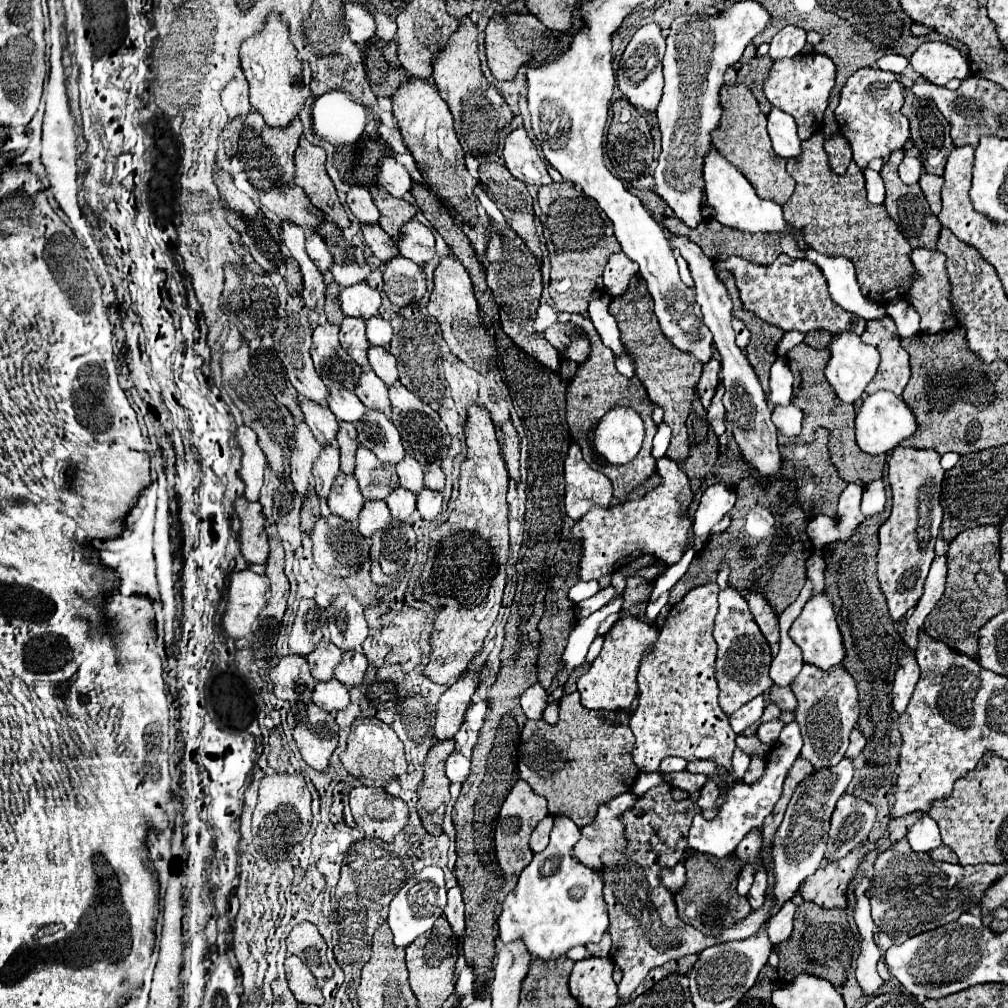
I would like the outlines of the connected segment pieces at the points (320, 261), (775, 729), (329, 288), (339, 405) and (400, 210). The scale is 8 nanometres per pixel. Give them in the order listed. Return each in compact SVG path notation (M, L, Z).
M318 233L306 235L306 253L322 273L328 273L328 269L332 267L332 255L328 253L328 247Z
M782 711L778 719L772 719L772 721L768 721L768 723L762 723L762 725L758 727L758 733L756 733L756 735L758 735L758 739L760 739L762 743L772 745L772 743L778 741L778 735L780 735L782 727L788 725L790 721L794 721L794 713Z
M326 275L326 305L324 305L324 311L326 311L328 323L334 323L334 325L340 325L342 319L344 319L344 313L342 313L340 303L338 303L338 291L340 291L340 287L336 285L336 281Z
M340 389L336 393L328 395L328 407L340 421L360 421L366 413L366 407L360 403L360 399L354 395L354 391Z
M370 187L370 195L372 195L372 199L380 211L378 225L396 241L400 235L400 227L416 215L416 207L404 199L392 197L382 187Z

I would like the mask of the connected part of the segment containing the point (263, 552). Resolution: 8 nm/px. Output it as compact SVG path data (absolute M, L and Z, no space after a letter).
M238 497L234 501L234 509L240 517L240 551L248 563L266 563L268 559L268 537L264 533L264 515L262 505L250 503L246 497Z

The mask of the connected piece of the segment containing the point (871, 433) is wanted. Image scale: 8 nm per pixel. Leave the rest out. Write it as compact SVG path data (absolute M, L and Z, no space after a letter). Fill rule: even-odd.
M878 391L868 395L856 415L856 443L868 455L890 453L902 439L908 439L916 431L916 419L906 403L890 391Z

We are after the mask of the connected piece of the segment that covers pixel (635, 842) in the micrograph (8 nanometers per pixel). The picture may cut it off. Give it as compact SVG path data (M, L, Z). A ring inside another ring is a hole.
M660 785L656 789L648 789L644 797L638 797L636 805L624 813L622 821L626 827L626 847L616 853L604 853L604 901L610 909L610 935L612 935L612 951L610 957L622 969L624 977L617 984L620 999L628 999L636 991L636 987L646 979L648 971L660 967L672 959L690 953L702 953L706 947L732 941L732 939L748 939L762 925L764 917L772 907L772 897L766 895L766 903L744 917L740 923L724 929L724 933L716 937L706 937L698 929L684 923L674 905L674 893L664 889L660 881L660 869L674 867L682 861L684 851L688 849L688 829L692 825L692 817L696 815L694 803L690 799L674 801L670 795L670 785Z

